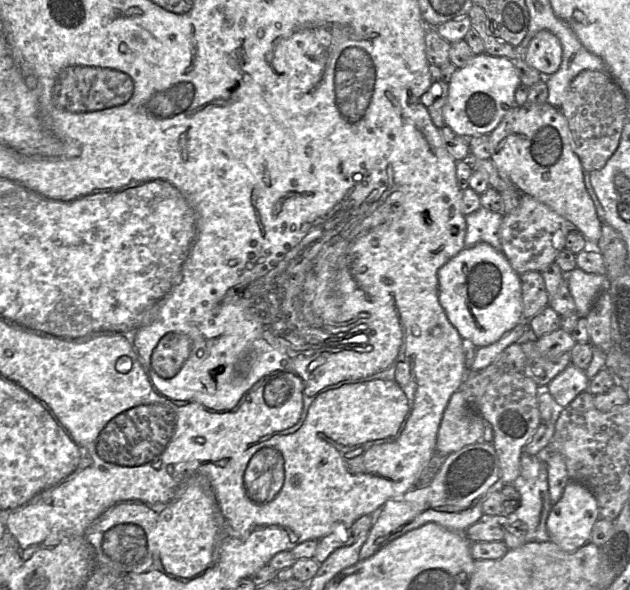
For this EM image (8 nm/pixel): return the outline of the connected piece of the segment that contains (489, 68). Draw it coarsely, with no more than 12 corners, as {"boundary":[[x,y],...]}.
{"boundary":[[486,52],[457,68],[443,108],[464,137],[515,104],[514,62]]}

